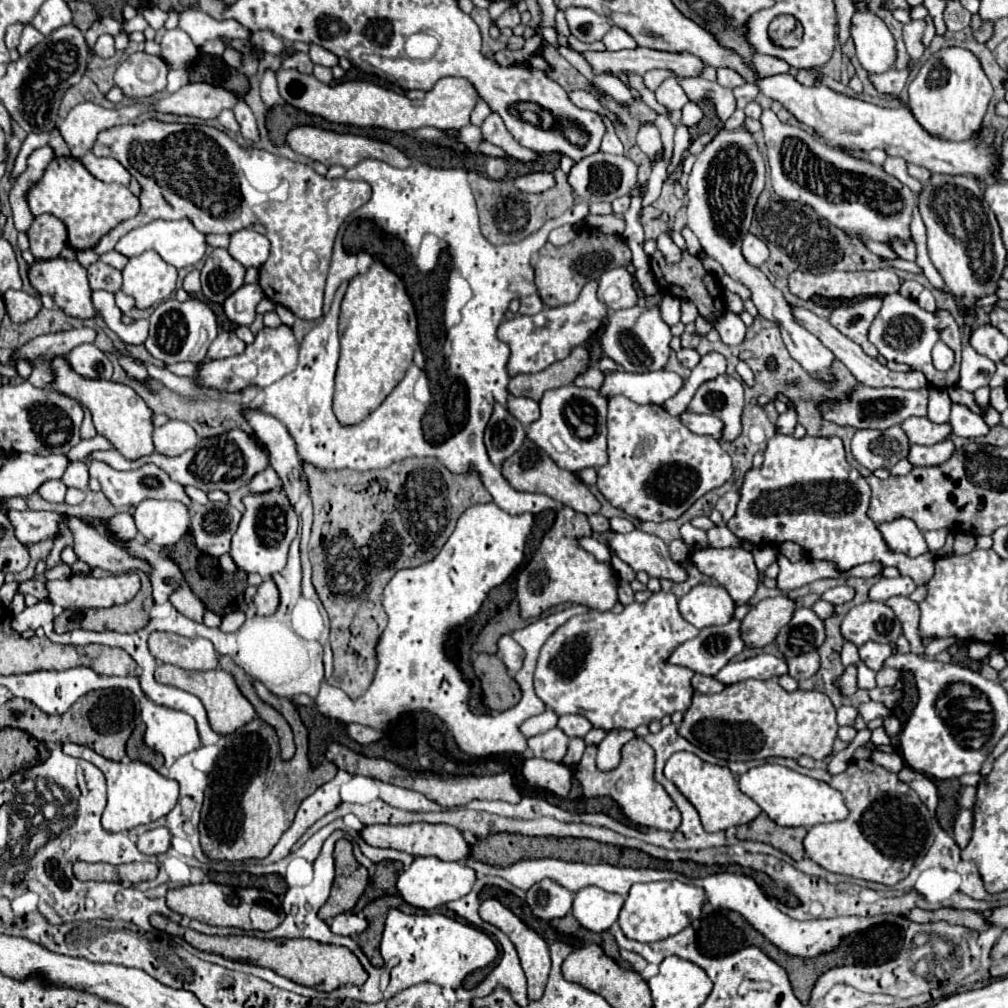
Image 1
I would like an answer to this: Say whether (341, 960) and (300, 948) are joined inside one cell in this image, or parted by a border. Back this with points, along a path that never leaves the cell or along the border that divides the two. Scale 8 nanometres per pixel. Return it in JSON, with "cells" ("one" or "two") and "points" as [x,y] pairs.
{"cells":"one","points":[[321,949]]}

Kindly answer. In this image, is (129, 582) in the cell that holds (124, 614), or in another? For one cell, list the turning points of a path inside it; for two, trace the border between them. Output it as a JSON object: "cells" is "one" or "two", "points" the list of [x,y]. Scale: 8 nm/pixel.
{"cells":"two","points":[[80,613],[85,609],[108,609],[113,607],[113,605],[127,604],[139,592],[139,589],[141,588],[140,581]]}

